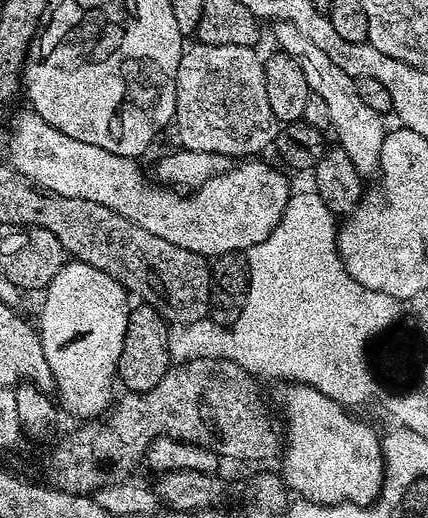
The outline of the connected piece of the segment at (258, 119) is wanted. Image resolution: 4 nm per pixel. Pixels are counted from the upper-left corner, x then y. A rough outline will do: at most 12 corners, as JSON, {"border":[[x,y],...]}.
{"border":[[192,43],[173,128],[188,152],[255,158],[281,127],[255,48]]}

